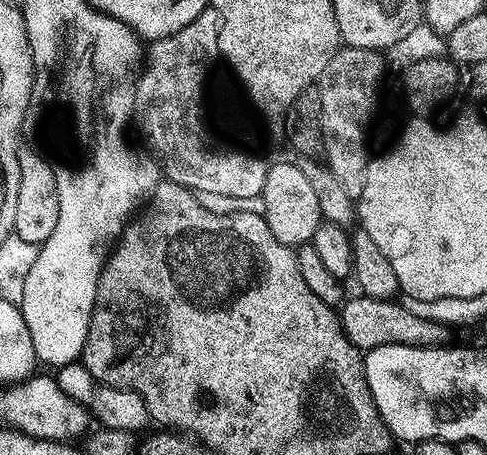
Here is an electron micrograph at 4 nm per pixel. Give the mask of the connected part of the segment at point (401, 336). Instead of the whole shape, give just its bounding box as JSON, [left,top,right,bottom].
[341,294,448,350]

